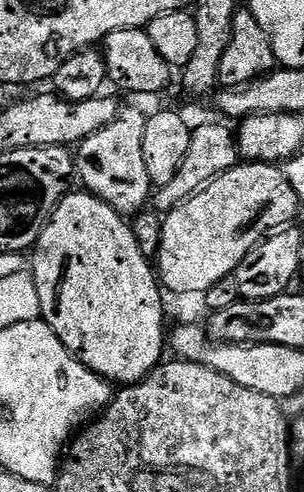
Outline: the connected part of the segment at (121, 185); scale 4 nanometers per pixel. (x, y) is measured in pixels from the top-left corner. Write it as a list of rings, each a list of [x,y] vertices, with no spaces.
[[[130,107],[119,112],[104,129],[92,133],[76,147],[76,175],[82,178],[81,186],[123,217],[133,217],[147,210],[152,199],[152,184],[148,168],[144,166],[144,125],[147,112]]]

